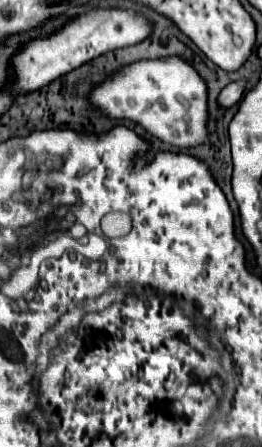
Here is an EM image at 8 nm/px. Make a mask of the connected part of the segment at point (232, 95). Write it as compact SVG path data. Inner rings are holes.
M231 82L231 84L227 84L227 86L219 92L217 104L219 104L221 108L231 108L233 104L237 104L237 102L241 100L241 96L243 96L243 88L241 88L239 84Z

